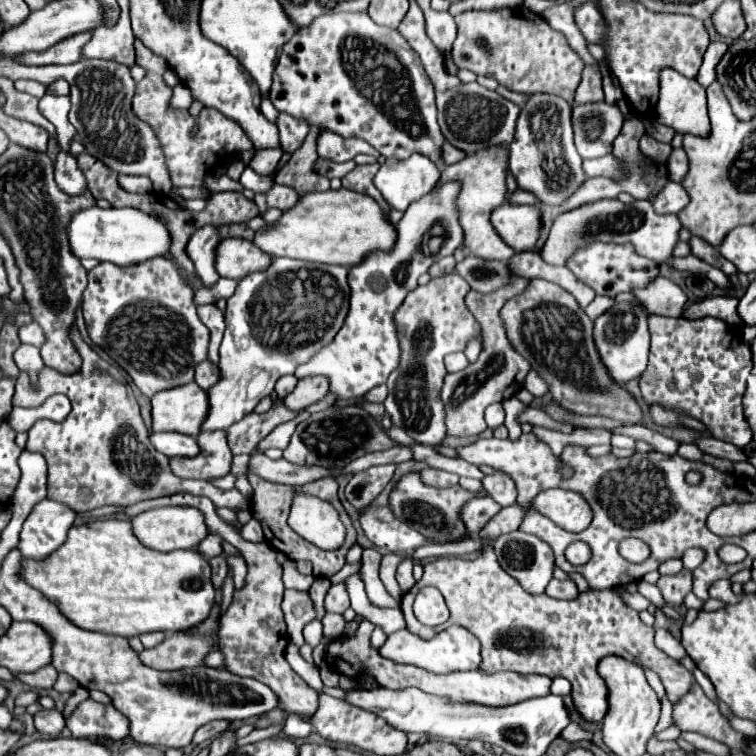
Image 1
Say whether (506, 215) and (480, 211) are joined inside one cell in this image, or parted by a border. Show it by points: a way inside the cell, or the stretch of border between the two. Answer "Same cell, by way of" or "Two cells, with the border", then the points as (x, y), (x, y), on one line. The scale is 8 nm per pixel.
Two cells, with the border (507, 202), (501, 207), (494, 209), (491, 222), (498, 235), (502, 238), (502, 241), (512, 247), (515, 253)

